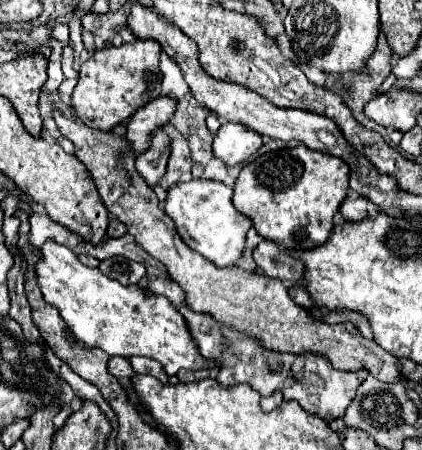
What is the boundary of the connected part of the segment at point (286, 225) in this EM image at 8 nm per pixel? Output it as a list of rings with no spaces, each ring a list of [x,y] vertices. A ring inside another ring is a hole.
[[[299,144],[263,154],[251,160],[247,166],[243,166],[235,184],[233,204],[241,214],[253,220],[253,226],[261,238],[271,240],[287,250],[311,250],[315,246],[321,246],[329,238],[333,228],[333,216],[335,212],[339,212],[339,206],[345,200],[347,188],[349,188],[349,166],[345,166],[341,158],[333,158],[325,152],[309,150],[307,146]]]

